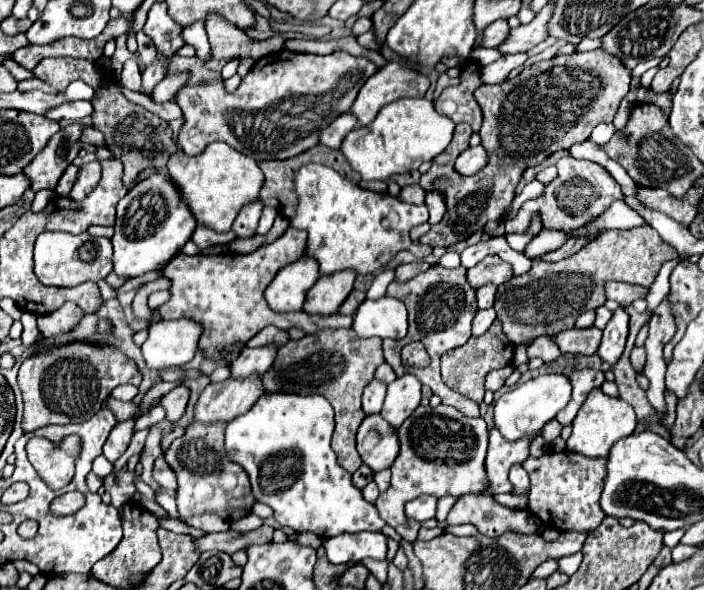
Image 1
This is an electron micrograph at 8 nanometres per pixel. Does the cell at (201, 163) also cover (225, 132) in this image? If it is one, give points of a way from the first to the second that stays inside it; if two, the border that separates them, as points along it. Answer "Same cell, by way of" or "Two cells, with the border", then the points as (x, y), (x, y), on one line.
Two cells, with the border (182, 150), (188, 156), (195, 156), (196, 154), (201, 154), (208, 144), (220, 141), (225, 142), (228, 146), (232, 146), (234, 150), (244, 154)

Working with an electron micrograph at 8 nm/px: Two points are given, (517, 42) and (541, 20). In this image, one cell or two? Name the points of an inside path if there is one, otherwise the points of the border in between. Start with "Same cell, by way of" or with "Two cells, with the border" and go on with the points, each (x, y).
Same cell, by way of (529, 31)

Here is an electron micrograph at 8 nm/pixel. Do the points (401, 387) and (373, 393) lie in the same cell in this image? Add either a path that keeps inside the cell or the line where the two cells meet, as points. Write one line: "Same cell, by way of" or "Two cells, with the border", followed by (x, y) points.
Two cells, with the border (381, 413), (382, 406), (386, 397), (387, 385)

